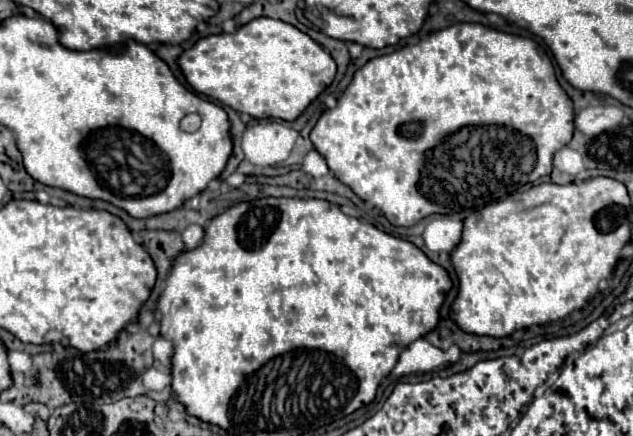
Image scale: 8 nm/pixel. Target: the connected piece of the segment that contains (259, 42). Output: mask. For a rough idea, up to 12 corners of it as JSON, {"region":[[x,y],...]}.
{"region":[[269,17],[199,39],[187,83],[255,119],[295,121],[333,57]]}

